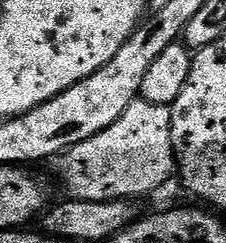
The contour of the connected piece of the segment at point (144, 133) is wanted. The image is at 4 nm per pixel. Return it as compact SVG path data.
M137 98L130 106L126 106L126 114L114 122L114 126L106 126L94 138L86 138L86 142L78 142L78 146L68 149L59 157L60 180L68 187L67 195L77 200L90 202L106 202L107 200L135 201L136 196L148 196L155 188L160 188L177 171L176 155L172 149L172 109L166 104L155 104Z

